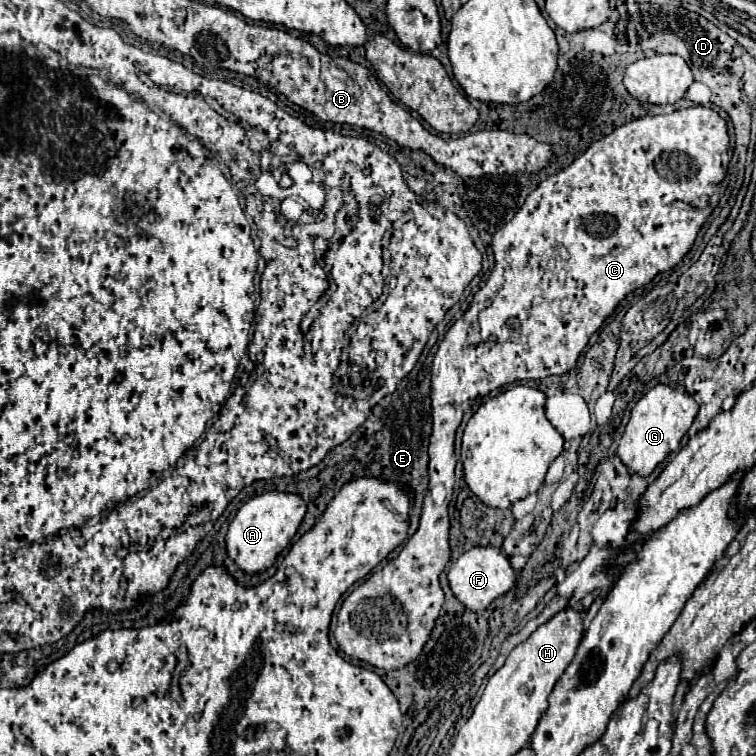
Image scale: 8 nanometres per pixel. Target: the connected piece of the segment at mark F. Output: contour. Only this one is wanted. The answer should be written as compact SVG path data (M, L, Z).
M472 547L448 571L448 581L462 605L472 611L484 611L494 599L506 595L516 585L516 573L508 561L508 557L494 547Z

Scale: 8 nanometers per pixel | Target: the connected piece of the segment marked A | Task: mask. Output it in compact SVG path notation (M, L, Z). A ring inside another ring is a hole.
M268 491L248 499L228 527L228 533L226 533L228 555L246 573L260 573L268 569L276 561L278 553L294 537L298 525L302 523L304 513L306 513L306 503L298 493Z

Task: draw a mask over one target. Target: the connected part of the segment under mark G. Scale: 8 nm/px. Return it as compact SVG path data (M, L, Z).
M656 385L634 405L630 421L618 443L618 457L628 471L648 477L670 453L678 451L680 441L690 429L696 413L698 405L686 391L668 385Z

